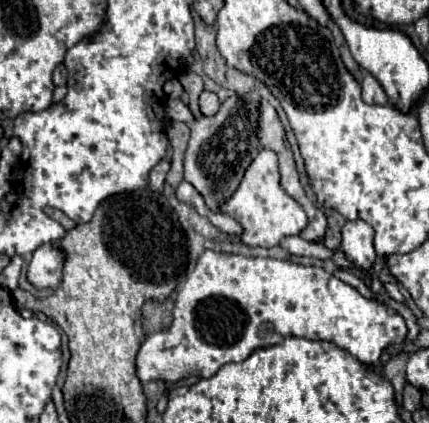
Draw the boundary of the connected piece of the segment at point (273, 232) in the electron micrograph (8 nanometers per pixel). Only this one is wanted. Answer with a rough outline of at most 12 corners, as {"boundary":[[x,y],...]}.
{"boundary":[[256,156],[222,212],[248,246],[278,246],[308,222],[280,188],[278,156]]}

